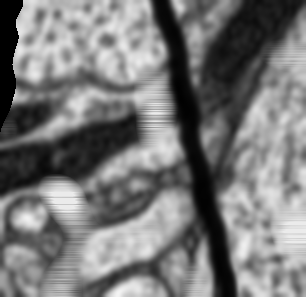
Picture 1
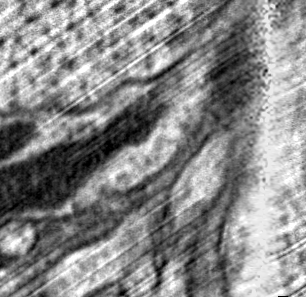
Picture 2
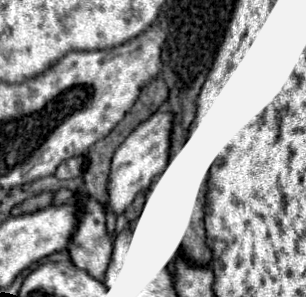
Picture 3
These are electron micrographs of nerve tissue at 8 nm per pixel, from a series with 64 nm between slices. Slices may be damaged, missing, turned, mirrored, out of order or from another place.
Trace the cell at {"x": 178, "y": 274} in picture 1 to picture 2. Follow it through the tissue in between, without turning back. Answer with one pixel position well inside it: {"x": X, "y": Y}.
{"x": 140, "y": 285}

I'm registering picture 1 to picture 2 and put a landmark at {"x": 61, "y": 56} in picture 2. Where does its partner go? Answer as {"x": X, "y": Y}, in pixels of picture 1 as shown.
{"x": 100, "y": 33}

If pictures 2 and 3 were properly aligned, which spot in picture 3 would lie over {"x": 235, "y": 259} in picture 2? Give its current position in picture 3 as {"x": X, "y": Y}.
{"x": 222, "y": 255}

